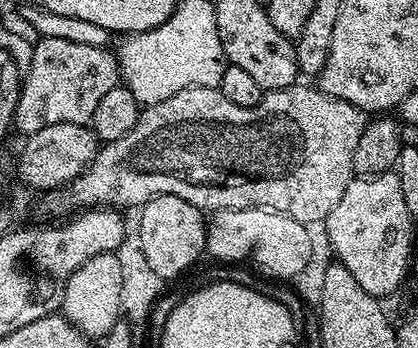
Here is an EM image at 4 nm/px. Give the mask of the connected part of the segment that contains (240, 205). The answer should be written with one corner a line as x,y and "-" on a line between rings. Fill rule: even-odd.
296,83
284,89
273,89
264,92
259,101
253,107
241,107
220,93
218,89
209,87
189,87
173,94
169,99
165,99
156,105
148,105
140,112
137,119
137,127
129,131
129,135
121,135
121,139
106,142
100,148
99,154
92,159
89,167
79,177
75,177
68,185
62,189
53,189
42,194
43,205
52,213
52,218
63,219
76,211
86,210
88,207
123,207
119,205
135,205
142,207
148,201
161,195
177,195
177,199
185,199
193,203
204,211
214,211
217,209
253,209
256,207
266,207
275,209
278,213
287,213
293,219
297,219
303,225
314,226
314,221
326,222
329,211
337,207
341,195
345,195
345,187
349,187
355,164
353,163
353,151
357,151
357,143
365,131
369,120
366,112
360,112
358,107
346,102
345,99
333,98
325,94
318,87
310,89
307,85

